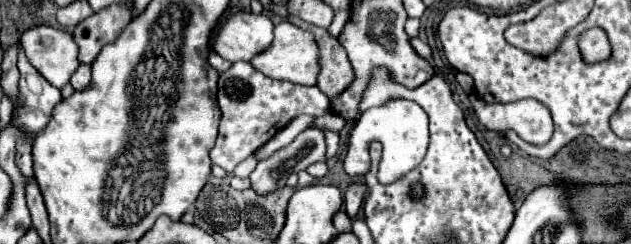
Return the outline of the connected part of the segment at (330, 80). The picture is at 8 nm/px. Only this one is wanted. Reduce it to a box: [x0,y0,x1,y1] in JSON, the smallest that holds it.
[289,17,353,99]

